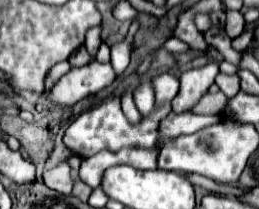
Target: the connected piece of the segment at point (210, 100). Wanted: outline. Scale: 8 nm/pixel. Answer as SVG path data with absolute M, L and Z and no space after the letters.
M218 90L216 94L206 94L198 100L198 104L192 108L196 114L220 114L228 104L228 96L224 98L224 94Z

